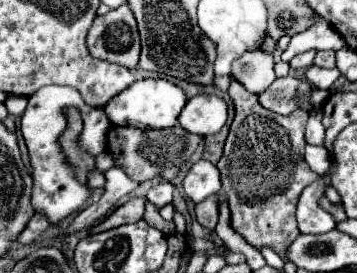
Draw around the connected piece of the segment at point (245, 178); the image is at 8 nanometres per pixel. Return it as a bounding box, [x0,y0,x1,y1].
[217,81,319,253]

